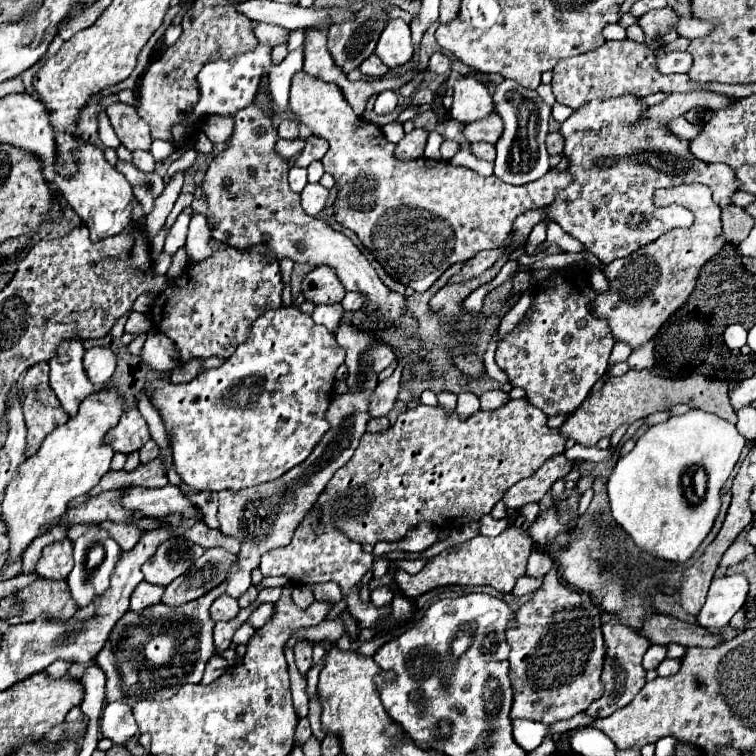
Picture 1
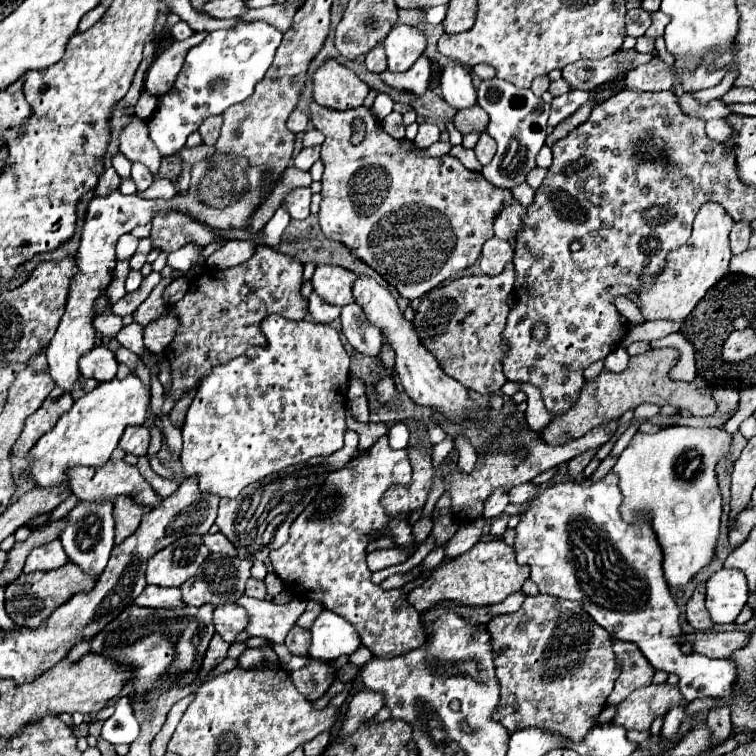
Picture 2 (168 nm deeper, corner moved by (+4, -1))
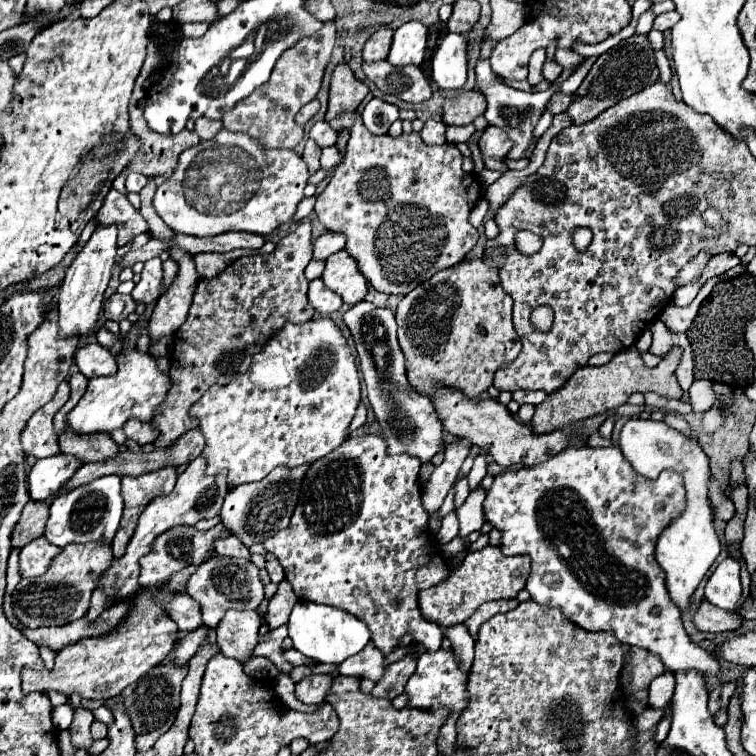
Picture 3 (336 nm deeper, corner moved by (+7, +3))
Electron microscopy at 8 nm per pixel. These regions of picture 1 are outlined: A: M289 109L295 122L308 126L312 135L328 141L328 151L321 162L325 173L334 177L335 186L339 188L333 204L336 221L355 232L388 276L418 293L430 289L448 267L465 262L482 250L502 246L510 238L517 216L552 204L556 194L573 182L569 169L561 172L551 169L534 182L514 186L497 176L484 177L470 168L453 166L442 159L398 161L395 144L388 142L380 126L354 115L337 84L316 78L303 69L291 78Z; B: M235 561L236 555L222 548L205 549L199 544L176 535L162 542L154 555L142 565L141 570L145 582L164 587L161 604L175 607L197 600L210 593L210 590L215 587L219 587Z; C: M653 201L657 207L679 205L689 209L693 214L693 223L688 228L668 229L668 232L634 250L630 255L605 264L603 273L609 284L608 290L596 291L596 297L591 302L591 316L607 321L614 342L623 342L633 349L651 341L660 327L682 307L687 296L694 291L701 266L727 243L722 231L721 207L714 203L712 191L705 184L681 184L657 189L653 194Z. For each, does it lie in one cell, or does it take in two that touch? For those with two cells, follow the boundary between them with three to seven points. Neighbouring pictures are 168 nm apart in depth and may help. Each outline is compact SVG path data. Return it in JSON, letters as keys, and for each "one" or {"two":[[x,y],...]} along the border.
{"A":"one","B":{"two":[[204,548],[188,569],[164,587]]},"C":"one"}

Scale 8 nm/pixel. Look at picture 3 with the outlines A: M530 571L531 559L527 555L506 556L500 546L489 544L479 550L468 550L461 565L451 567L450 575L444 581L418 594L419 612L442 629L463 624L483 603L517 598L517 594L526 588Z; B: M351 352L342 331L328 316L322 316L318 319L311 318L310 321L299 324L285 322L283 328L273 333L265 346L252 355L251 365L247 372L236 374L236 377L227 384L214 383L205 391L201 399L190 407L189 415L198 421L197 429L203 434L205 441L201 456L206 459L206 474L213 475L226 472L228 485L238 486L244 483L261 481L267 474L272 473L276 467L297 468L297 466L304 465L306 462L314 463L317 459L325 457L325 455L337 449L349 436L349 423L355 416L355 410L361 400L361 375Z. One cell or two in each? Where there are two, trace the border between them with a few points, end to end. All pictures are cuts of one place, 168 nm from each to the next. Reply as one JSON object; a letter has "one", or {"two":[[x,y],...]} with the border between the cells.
{"A":"one","B":"one"}

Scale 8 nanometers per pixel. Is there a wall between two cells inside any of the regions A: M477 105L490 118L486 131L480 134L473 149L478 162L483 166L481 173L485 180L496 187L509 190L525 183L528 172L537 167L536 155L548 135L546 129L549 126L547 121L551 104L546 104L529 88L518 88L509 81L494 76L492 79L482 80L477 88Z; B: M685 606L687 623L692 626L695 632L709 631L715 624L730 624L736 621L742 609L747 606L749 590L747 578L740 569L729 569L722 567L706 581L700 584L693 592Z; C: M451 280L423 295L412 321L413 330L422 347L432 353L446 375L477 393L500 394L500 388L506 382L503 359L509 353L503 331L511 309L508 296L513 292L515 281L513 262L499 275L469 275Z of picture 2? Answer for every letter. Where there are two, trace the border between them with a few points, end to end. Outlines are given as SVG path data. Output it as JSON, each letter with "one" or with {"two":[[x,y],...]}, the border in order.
{"A":{"two":[[485,131],[495,140],[496,150],[492,158],[483,166]]},"B":{"two":[[704,583],[704,604],[714,624]]},"C":"one"}

